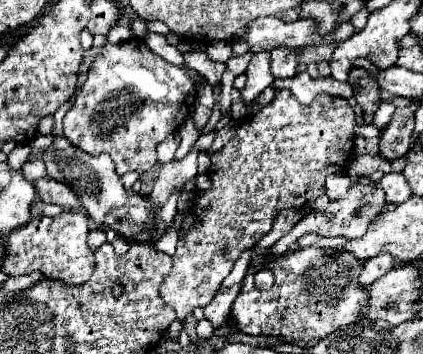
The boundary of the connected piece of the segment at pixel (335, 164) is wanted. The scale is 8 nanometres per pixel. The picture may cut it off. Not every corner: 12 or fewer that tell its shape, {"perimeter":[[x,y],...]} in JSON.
{"perimeter":[[290,90],[210,158],[162,300],[210,304],[282,208],[352,158],[354,110]]}

